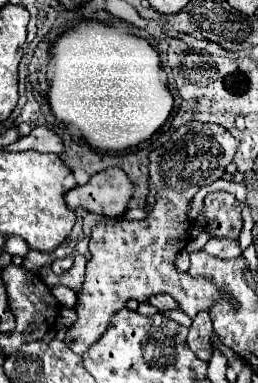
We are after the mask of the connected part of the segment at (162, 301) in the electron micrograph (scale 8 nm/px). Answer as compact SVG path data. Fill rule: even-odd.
M156 294L156 296L150 296L146 302L148 302L150 306L154 306L154 308L158 308L158 310L170 310L170 308L178 308L176 300L174 300L172 296L168 296L168 294Z

